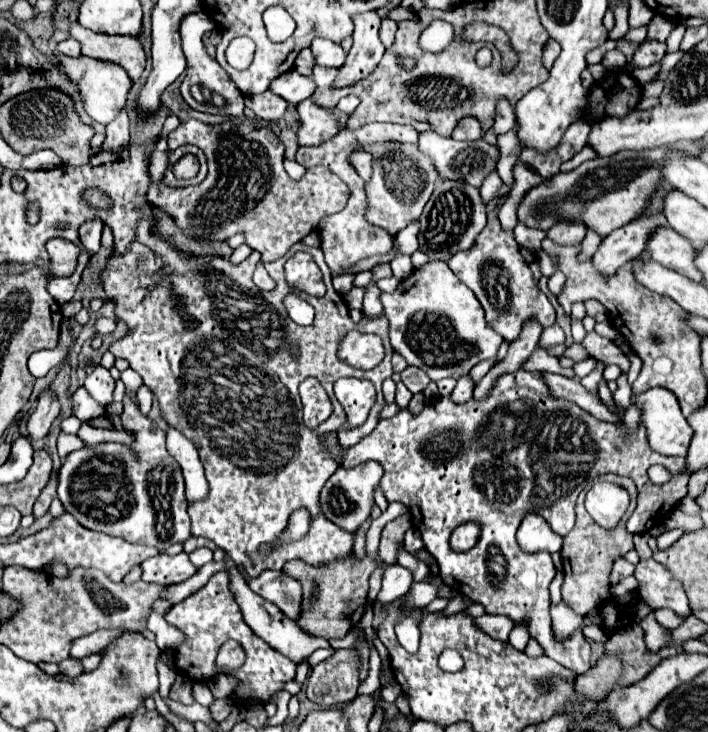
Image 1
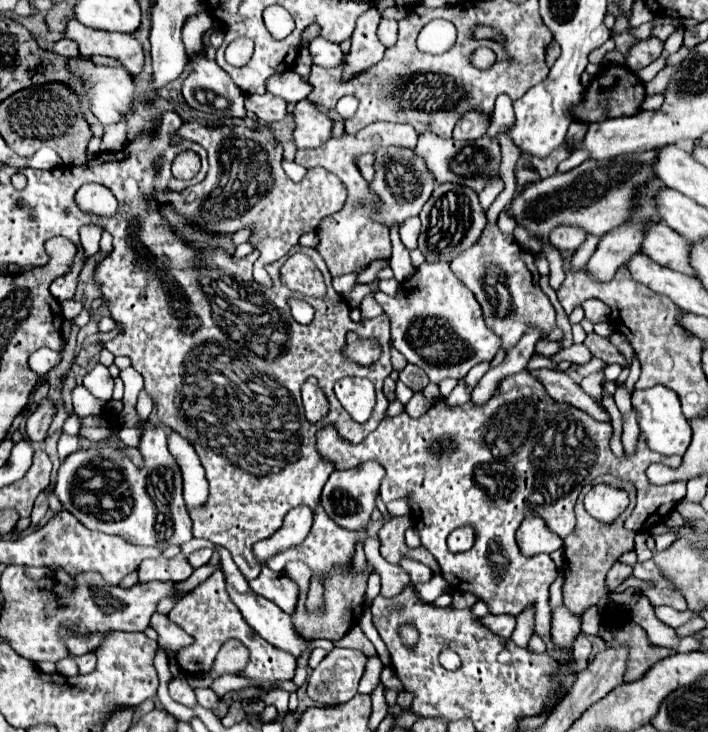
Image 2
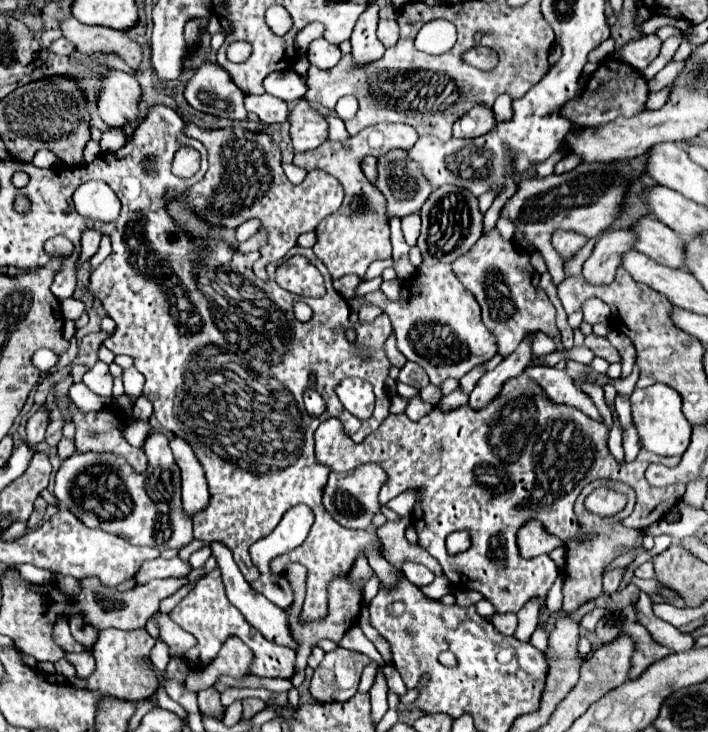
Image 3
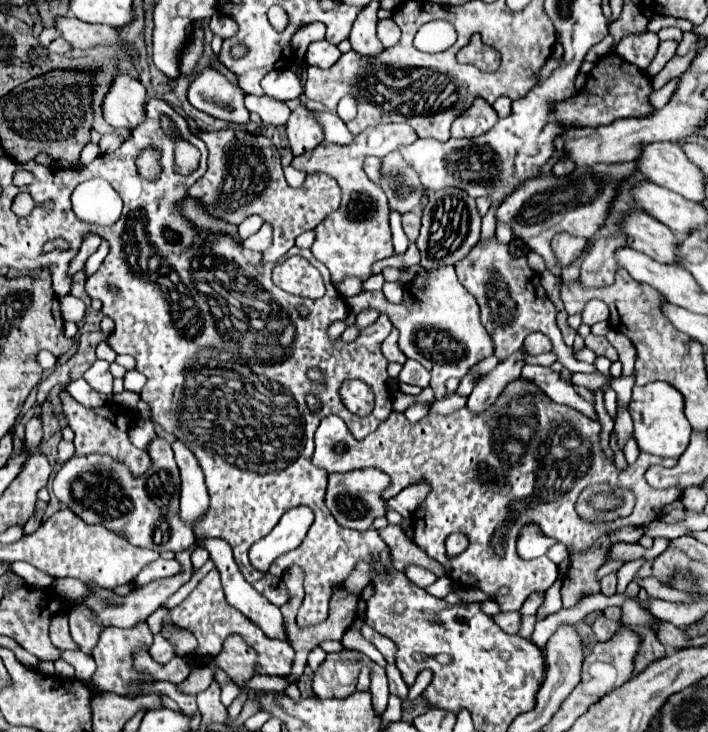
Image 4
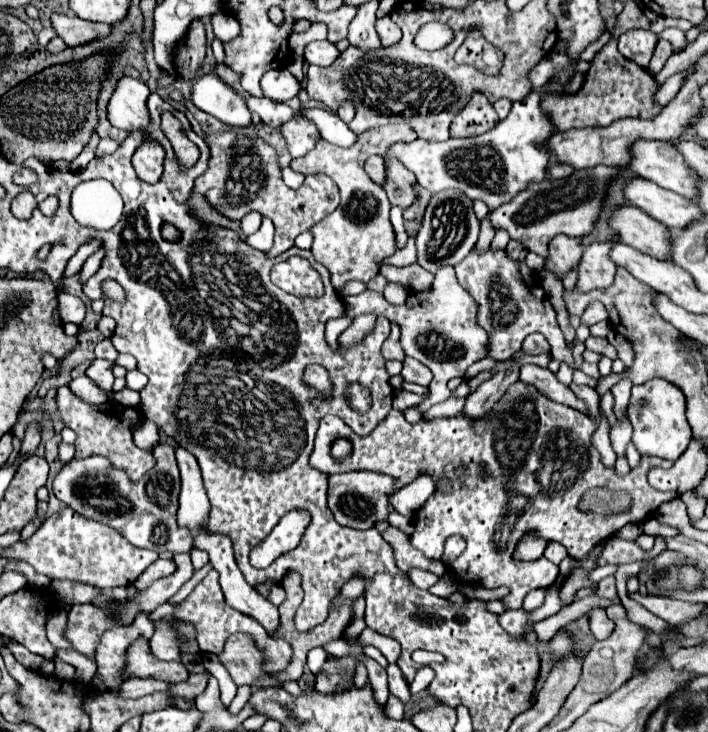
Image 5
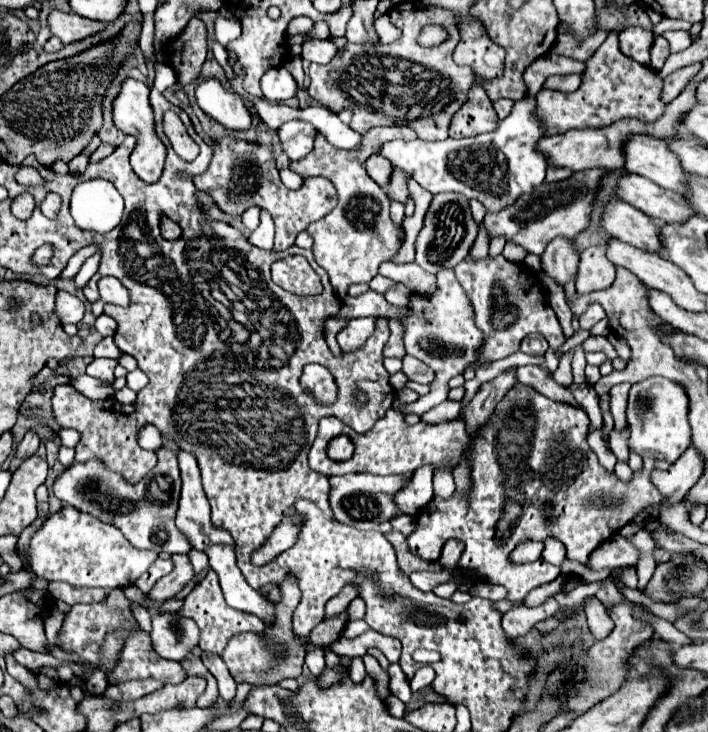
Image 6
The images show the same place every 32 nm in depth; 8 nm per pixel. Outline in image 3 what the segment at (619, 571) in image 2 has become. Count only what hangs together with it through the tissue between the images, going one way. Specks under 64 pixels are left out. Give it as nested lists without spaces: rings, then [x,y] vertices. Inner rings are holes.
[[[612,568],[604,574],[604,592],[606,594],[612,594],[618,590],[618,584],[620,584],[624,572],[626,572],[626,568]]]

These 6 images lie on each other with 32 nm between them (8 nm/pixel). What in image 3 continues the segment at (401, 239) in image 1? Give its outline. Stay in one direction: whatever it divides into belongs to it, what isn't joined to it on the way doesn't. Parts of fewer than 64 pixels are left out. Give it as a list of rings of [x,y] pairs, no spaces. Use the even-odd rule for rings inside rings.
[[[406,216],[402,220],[402,234],[408,246],[416,246],[416,238],[420,234],[420,216]]]

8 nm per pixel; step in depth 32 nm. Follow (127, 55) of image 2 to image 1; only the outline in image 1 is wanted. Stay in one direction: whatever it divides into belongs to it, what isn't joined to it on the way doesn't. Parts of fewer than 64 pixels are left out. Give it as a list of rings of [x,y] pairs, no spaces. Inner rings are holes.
[[[80,24],[72,26],[72,38],[76,38],[82,44],[82,54],[96,58],[96,60],[108,60],[118,66],[122,66],[132,84],[140,80],[144,66],[146,66],[146,52],[140,40],[130,36],[104,36],[96,34]]]

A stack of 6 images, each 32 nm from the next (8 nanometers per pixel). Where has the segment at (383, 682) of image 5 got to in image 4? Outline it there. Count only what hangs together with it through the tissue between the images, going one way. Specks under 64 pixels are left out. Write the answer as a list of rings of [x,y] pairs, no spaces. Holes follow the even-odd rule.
[[[368,662],[368,666],[372,668],[372,684],[370,684],[370,694],[372,694],[372,708],[376,712],[376,716],[382,716],[388,704],[388,682],[386,682],[386,672],[382,666]]]

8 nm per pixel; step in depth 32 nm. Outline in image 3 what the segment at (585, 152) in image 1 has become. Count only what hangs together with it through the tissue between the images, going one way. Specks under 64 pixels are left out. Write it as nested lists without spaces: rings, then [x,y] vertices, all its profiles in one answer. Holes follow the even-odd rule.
[[[569,154],[555,166],[554,172],[558,175],[569,172],[579,165],[580,162],[581,158],[578,155]]]

